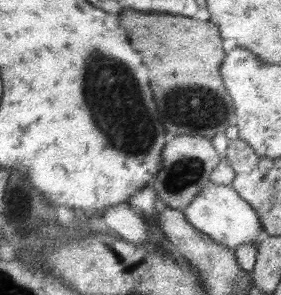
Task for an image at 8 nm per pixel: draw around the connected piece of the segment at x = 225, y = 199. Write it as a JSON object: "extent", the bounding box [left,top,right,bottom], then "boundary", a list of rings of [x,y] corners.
{"extent":[183,183,264,250],"boundary":[[[209,183],[205,185],[199,195],[195,195],[195,199],[183,209],[185,220],[195,227],[200,233],[208,235],[219,245],[227,247],[231,250],[237,249],[239,245],[245,245],[245,243],[259,244],[259,235],[264,231],[259,215],[235,191],[231,185],[217,185],[215,183]]]}

